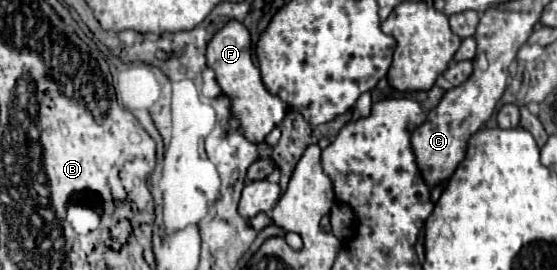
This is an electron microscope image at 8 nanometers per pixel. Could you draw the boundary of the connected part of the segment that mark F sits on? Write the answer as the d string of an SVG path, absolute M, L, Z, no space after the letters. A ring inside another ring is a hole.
M231 19L217 35L213 35L207 45L207 65L215 71L217 83L229 97L231 113L239 119L239 127L247 141L261 143L283 121L287 109L277 95L269 95L269 91L265 91L259 69L251 59L251 39L243 23Z

